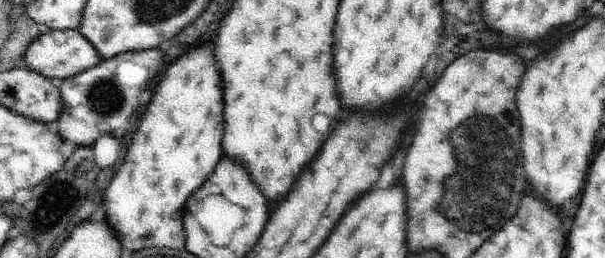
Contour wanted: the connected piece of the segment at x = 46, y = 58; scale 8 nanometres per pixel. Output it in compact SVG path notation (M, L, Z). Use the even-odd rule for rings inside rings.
M48 30L39 35L24 52L24 63L29 70L48 79L68 79L101 62L94 46L78 30Z

